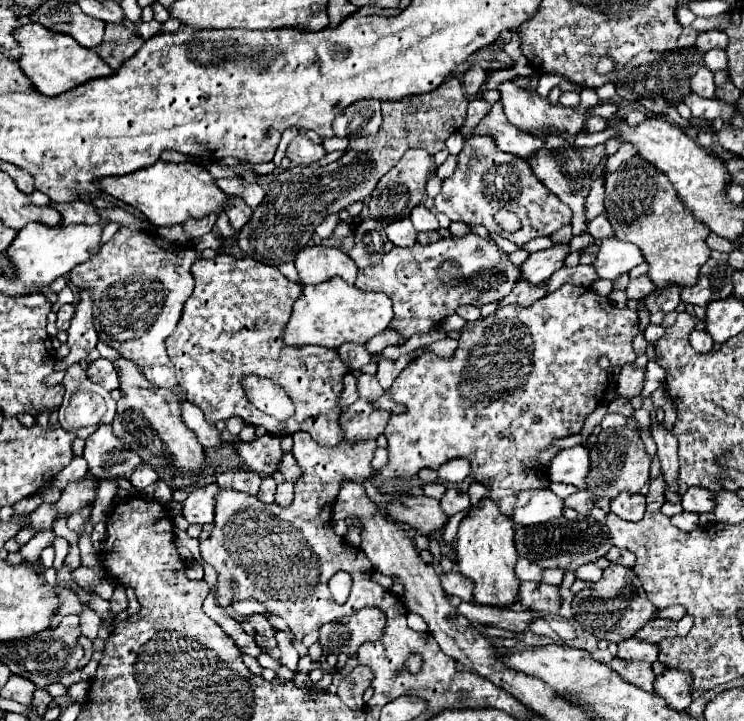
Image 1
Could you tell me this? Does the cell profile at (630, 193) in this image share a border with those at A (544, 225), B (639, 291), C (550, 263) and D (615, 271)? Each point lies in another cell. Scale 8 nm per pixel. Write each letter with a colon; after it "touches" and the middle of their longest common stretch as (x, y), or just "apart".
A: apart
B: touches (651, 282)
C: apart
D: touches (631, 243)

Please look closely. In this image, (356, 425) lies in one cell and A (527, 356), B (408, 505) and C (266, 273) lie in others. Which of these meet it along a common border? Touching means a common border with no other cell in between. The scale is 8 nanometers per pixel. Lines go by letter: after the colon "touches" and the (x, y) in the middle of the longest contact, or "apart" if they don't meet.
A: touches (386, 424)
B: apart
C: touches (340, 426)

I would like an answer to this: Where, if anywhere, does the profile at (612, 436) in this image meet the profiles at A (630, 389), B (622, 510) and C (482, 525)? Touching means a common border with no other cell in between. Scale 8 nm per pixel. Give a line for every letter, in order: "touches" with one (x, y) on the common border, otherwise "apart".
A: apart
B: touches (626, 491)
C: apart

